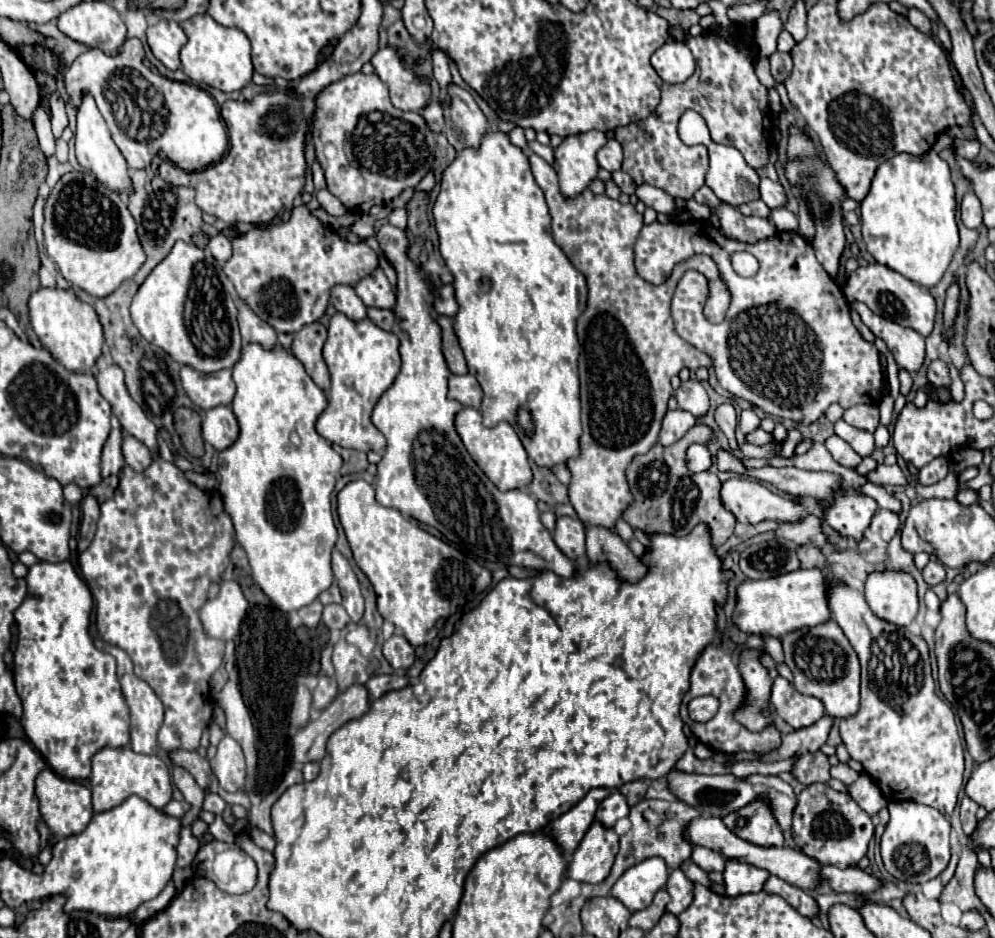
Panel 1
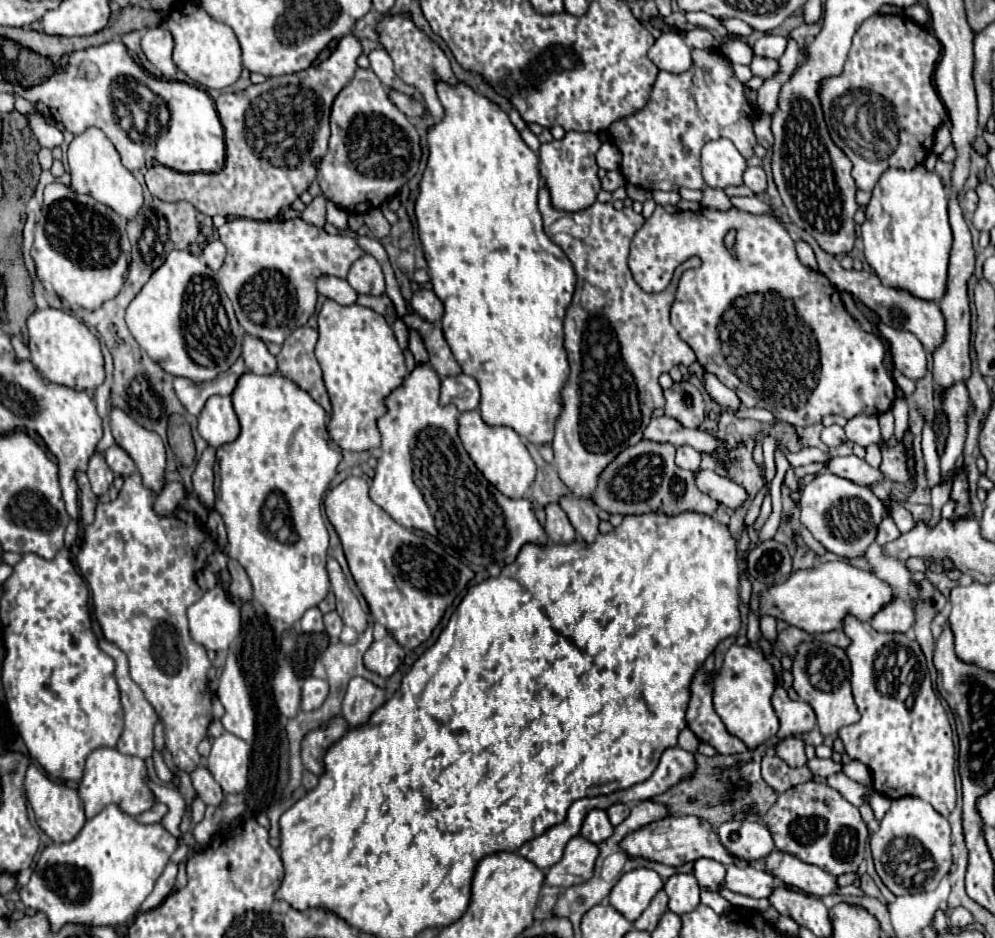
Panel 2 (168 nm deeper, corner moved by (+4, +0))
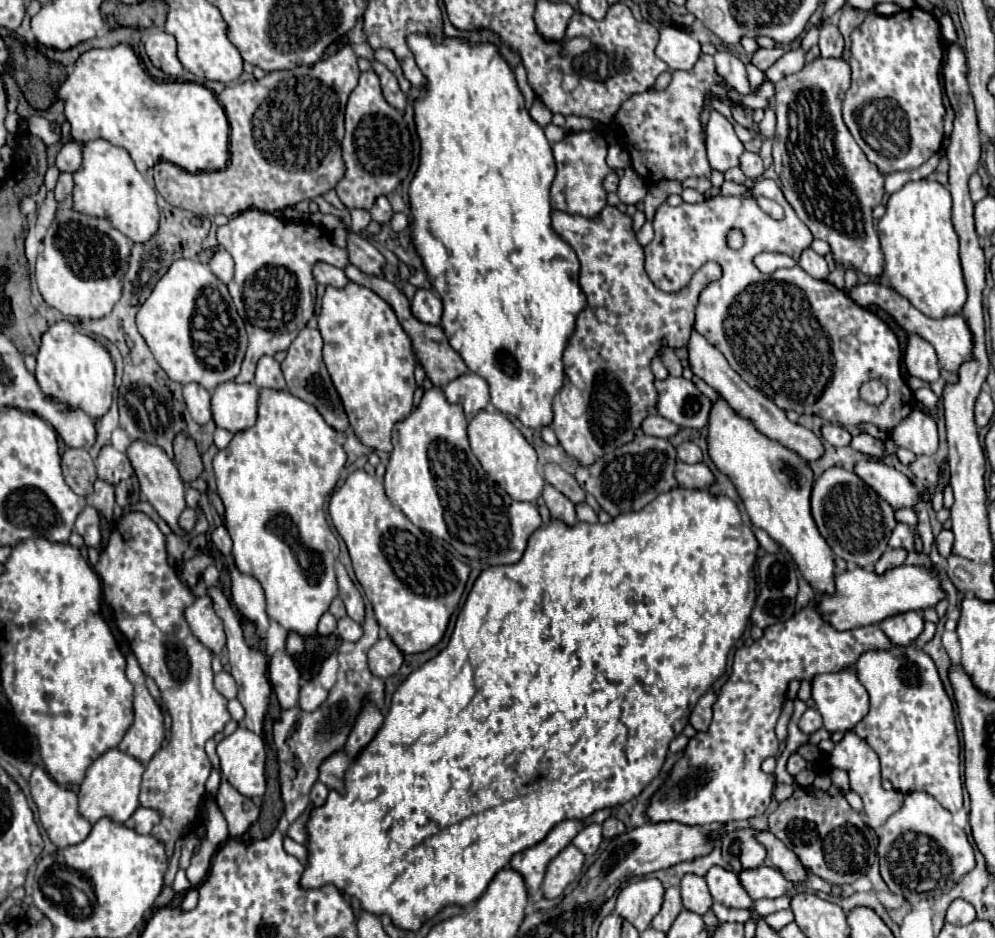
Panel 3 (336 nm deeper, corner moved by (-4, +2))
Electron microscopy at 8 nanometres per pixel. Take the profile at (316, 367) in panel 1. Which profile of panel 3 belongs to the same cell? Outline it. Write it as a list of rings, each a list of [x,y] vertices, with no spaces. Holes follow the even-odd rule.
[[[303,328],[297,338],[293,340],[293,344],[289,346],[287,350],[287,356],[285,360],[281,362],[281,368],[283,368],[283,376],[287,380],[287,390],[301,398],[303,402],[315,406],[315,410],[323,416],[323,420],[337,432],[345,432],[349,428],[349,418],[343,410],[343,404],[341,404],[341,398],[329,378],[329,372],[325,368],[325,362],[321,358],[321,350],[323,350],[323,340],[321,340],[321,334],[319,330],[311,330],[311,328]]]

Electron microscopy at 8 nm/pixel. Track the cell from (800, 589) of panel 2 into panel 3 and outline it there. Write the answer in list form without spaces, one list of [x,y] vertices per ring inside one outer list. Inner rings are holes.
[[[931,564],[929,568],[899,566],[893,570],[887,570],[883,576],[877,576],[869,570],[855,566],[851,570],[845,570],[843,574],[837,574],[835,586],[837,586],[837,592],[833,596],[821,596],[817,606],[821,610],[821,616],[837,630],[851,630],[859,626],[879,624],[889,616],[897,616],[909,610],[915,610],[915,612],[925,610],[935,606],[939,600],[947,598],[945,590],[941,588],[941,580],[935,572],[935,564]]]

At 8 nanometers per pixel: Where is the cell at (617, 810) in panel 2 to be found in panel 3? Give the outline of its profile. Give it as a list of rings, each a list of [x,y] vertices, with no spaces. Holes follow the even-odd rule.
[[[607,818],[607,820],[603,822],[603,838],[605,838],[605,840],[609,840],[609,838],[613,838],[613,836],[621,834],[623,830],[625,830],[625,824],[623,824],[621,820]]]

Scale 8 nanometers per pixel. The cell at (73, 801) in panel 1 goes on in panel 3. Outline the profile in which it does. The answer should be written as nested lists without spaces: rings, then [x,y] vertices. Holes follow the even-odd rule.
[[[35,768],[33,774],[31,774],[31,798],[33,802],[37,804],[37,810],[39,810],[39,820],[41,820],[41,826],[45,828],[49,840],[57,846],[57,848],[65,848],[65,846],[73,846],[73,844],[79,844],[87,838],[89,830],[91,830],[91,824],[85,822],[85,818],[81,818],[79,810],[77,810],[77,794],[73,790],[67,790],[63,786],[59,786],[45,770],[41,768]]]

